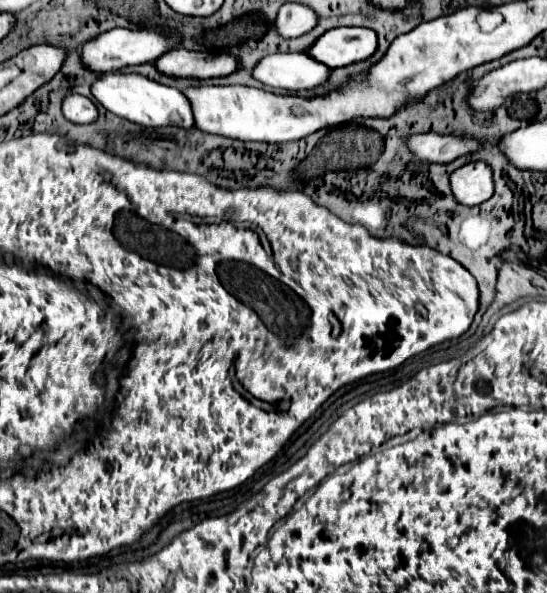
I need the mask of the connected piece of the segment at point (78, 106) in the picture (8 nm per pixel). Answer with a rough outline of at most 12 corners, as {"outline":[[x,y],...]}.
{"outline":[[69,94],[63,114],[69,122],[91,124],[99,116],[87,96]]}

